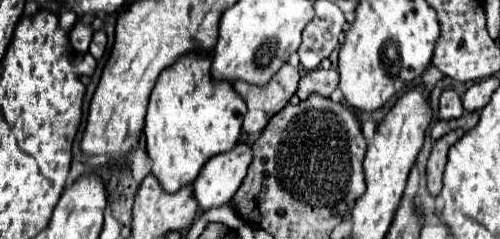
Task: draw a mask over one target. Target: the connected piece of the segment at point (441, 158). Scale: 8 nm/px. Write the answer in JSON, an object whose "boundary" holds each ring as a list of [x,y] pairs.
{"boundary":[[[450,131],[442,139],[438,139],[432,147],[430,159],[426,163],[426,189],[432,197],[436,197],[442,189],[442,173],[444,173],[444,167],[446,167],[446,155],[448,155],[448,149],[456,141],[458,141],[458,133]]]}

